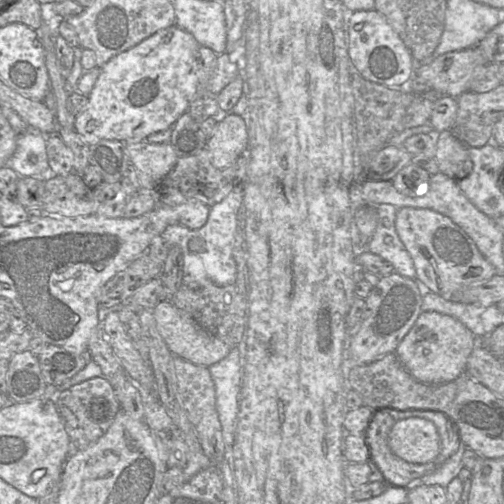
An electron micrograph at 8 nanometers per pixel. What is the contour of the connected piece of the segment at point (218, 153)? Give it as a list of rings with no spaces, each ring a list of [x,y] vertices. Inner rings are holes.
[[[223,113],[217,128],[204,147],[210,153],[212,164],[224,169],[243,155],[249,142],[248,125],[244,117],[233,113]]]

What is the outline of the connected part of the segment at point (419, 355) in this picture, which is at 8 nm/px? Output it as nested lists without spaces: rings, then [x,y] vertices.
[[[425,311],[421,312],[410,331],[402,339],[395,354],[416,380],[428,385],[438,385],[454,381],[466,373],[468,358],[477,345],[480,345],[478,338],[459,320],[439,312]]]

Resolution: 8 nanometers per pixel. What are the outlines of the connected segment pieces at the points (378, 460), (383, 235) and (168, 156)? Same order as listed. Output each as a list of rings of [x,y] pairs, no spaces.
[[[378,412],[369,423],[364,437],[369,447],[369,459],[382,473],[384,482],[406,488],[412,480],[434,472],[446,460],[437,455],[429,463],[415,464],[396,456],[388,444],[389,433],[395,423],[389,413]]]
[[[386,203],[377,205],[375,209],[378,223],[366,250],[391,263],[398,274],[416,280],[413,260],[395,229],[398,209]]]
[[[146,140],[125,142],[130,162],[137,170],[142,188],[158,190],[179,157],[169,143],[153,144]]]

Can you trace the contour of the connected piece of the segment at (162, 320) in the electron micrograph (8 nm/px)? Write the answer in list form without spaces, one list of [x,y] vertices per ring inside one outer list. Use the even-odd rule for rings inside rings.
[[[171,300],[159,301],[153,308],[152,314],[160,335],[176,357],[208,368],[225,358],[232,349],[178,309]]]

